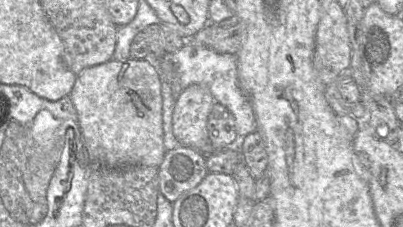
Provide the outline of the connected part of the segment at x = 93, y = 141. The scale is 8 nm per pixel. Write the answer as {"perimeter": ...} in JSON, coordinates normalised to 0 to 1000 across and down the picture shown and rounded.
{"perimeter":[[[280,256],[261,278],[218,295],[191,330],[171,423],[191,489],[221,736],[397,731],[412,674],[400,339],[367,264],[320,256],[298,269]]]}

